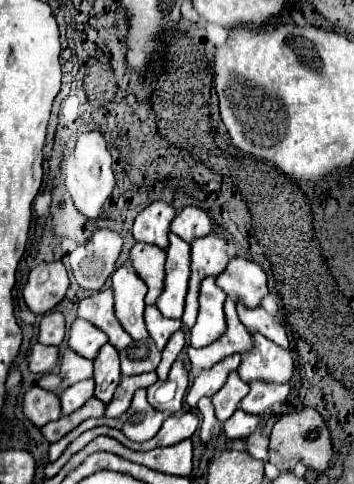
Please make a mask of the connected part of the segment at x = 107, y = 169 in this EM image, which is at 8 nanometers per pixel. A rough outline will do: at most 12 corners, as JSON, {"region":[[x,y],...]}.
{"region":[[99,130],[65,162],[75,208],[95,220],[115,188]]}

